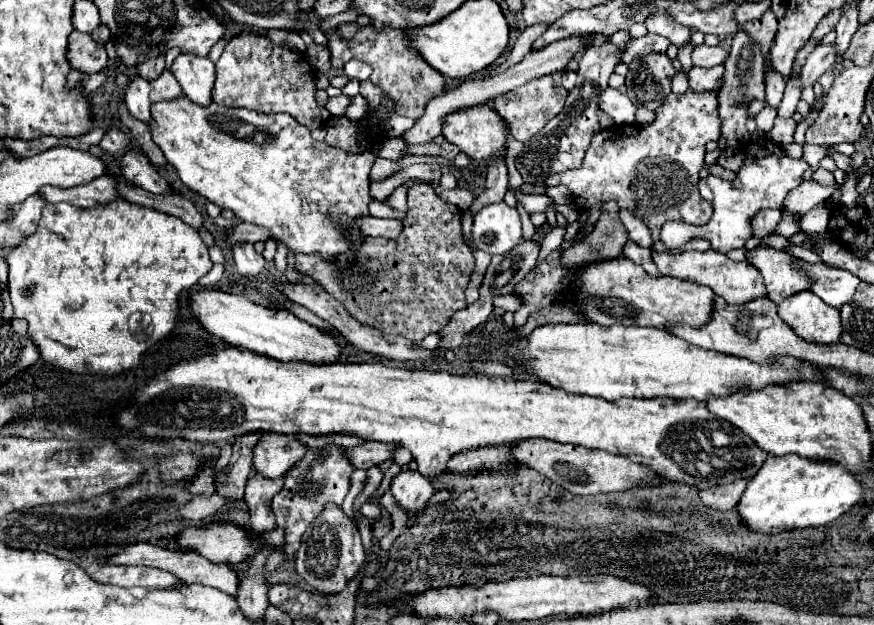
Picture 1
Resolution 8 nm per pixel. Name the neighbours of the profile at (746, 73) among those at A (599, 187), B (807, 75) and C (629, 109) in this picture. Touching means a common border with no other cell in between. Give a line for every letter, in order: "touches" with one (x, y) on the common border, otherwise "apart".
A: touches (718, 114)
B: apart
C: apart

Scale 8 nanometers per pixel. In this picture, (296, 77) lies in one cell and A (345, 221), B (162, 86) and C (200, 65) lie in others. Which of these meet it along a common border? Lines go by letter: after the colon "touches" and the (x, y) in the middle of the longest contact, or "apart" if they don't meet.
A: touches (264, 112)
B: apart
C: touches (214, 82)

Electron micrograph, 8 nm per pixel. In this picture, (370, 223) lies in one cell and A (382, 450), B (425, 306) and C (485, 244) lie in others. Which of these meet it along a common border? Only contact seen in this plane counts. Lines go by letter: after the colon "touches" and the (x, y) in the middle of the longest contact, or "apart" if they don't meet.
A: apart
B: touches (387, 238)
C: apart

